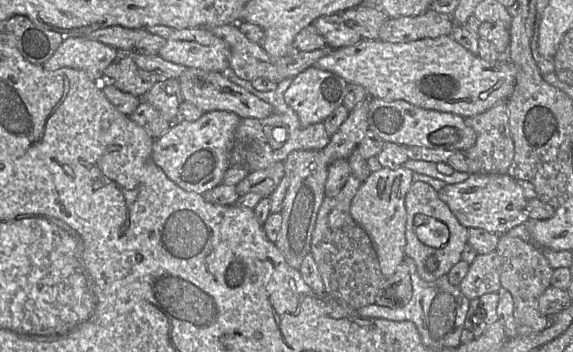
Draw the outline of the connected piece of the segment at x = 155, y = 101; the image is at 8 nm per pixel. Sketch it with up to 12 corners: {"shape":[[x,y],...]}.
{"shape":[[160,79],[143,99],[171,122],[183,102],[178,79]]}

